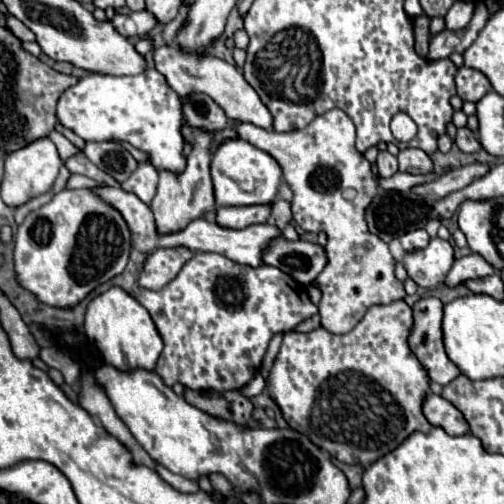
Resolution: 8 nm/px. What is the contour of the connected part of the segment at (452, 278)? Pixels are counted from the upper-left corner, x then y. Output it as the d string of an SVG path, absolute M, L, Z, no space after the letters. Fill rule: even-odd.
M470 253L470 255L454 261L454 265L446 277L446 285L456 287L466 279L488 277L492 273L496 273L496 269L492 269L492 265L488 265L488 261L484 261L484 257L480 257L478 253Z

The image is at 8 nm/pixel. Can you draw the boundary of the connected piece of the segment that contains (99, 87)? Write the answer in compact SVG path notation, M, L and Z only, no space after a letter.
M154 67L134 77L88 73L58 99L58 121L84 141L126 141L132 147L146 151L156 169L178 173L186 165L186 159L182 157L184 139L180 133L180 97Z

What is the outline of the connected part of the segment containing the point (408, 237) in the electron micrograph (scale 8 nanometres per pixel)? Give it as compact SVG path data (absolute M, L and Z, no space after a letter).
M416 229L412 233L404 233L404 237L400 237L400 243L406 251L410 249L422 249L426 247L430 241L430 235L426 233L426 229Z

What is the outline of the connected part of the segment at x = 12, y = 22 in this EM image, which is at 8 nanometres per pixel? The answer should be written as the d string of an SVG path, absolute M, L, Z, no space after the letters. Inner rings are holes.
M8 17L8 23L6 23L6 27L20 39L20 41L34 41L36 37L34 37L34 33L22 23L22 21L18 21L16 17Z

